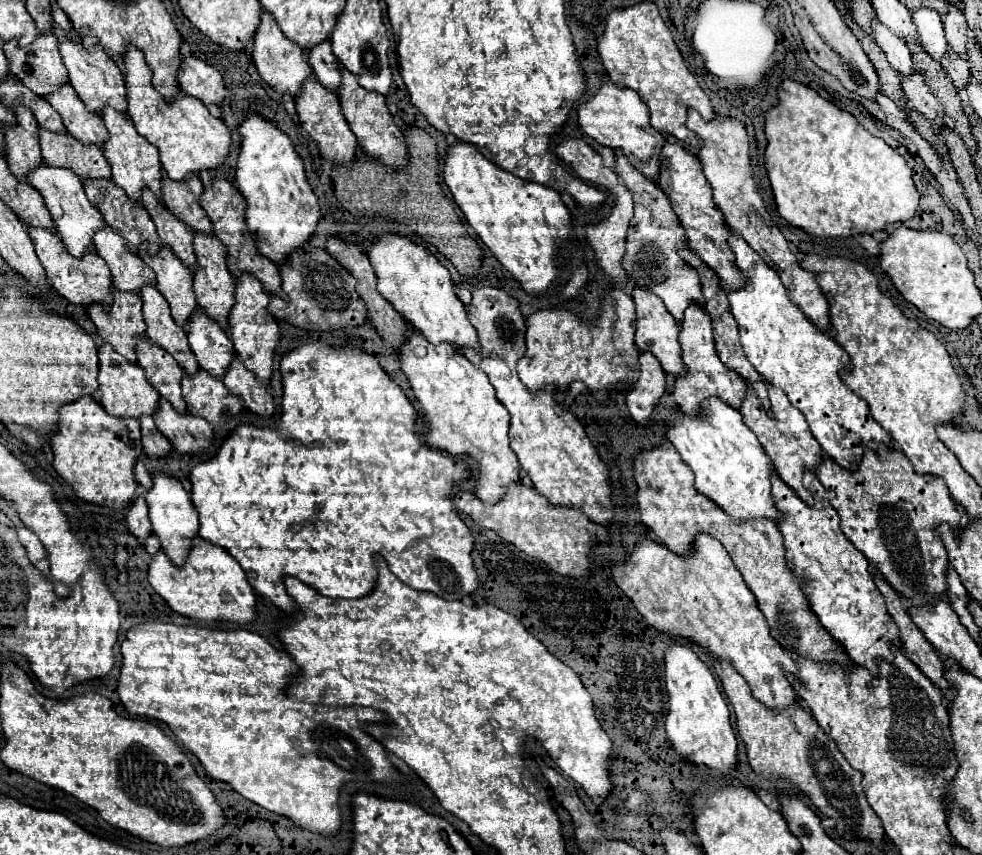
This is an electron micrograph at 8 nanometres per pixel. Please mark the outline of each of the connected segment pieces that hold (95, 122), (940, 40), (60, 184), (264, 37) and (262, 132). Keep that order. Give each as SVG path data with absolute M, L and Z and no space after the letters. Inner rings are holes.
M63 85L61 89L57 89L47 97L47 101L61 115L65 129L77 141L81 141L83 145L105 145L107 129L103 125L103 119L87 111L71 85Z
M919 7L913 13L913 23L919 29L919 41L925 45L925 51L941 61L947 55L947 41L945 41L945 31L941 25L941 17L935 9Z
M41 163L37 169L33 169L29 173L29 183L41 193L45 207L49 209L49 213L57 225L57 233L59 233L61 241L65 243L67 251L79 259L85 253L93 251L95 249L93 235L105 227L105 221L103 221L99 209L95 209L95 205L89 203L79 177L73 175L73 171L69 171L69 169L49 169L45 163Z
M263 11L261 15L261 25L255 33L255 43L253 43L253 61L257 65L257 71L261 75L261 79L273 87L277 93L281 95L291 95L293 99L301 93L301 87L303 83L311 77L311 67L309 67L309 57L307 57L307 51L303 51L301 47L297 47L293 41L289 41L279 25L275 23L275 19Z
M249 115L241 123L239 133L243 141L235 183L247 201L245 223L257 237L259 253L275 265L281 265L293 251L309 243L317 221L321 219L321 207L305 179L301 157L293 149L289 137L279 131L275 123L259 115Z

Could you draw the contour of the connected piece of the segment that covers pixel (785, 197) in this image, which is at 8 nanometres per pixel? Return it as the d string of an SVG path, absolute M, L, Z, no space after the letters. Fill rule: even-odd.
M791 79L779 87L779 105L767 113L765 121L767 149L765 165L773 187L779 215L797 229L819 239L841 239L853 235L871 235L891 225L901 225L913 219L919 193L913 183L913 171L907 161L891 149L883 139L871 135L851 113L841 111L813 89Z

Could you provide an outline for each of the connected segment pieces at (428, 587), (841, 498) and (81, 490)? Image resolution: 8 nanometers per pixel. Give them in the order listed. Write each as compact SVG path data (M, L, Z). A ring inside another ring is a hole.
M355 341L353 347L345 349L333 349L325 343L307 343L289 355L283 357L281 361L281 375L283 375L283 411L281 417L275 421L273 427L253 427L247 423L241 423L229 439L223 441L219 453L211 461L197 463L191 471L191 501L199 513L199 535L217 545L223 547L237 563L241 569L247 573L249 585L255 589L257 595L269 599L277 609L283 613L295 613L297 605L295 601L287 595L284 584L285 577L295 577L303 581L309 587L315 587L321 595L327 597L345 597L345 599L359 599L361 595L369 595L375 589L377 581L377 565L375 565L375 555L381 555L389 569L409 587L417 591L429 591L435 593L441 599L447 601L461 601L463 597L471 595L477 589L477 573L473 569L473 559L471 551L475 545L475 539L471 535L471 529L463 523L463 519L457 515L453 507L453 497L457 493L457 485L461 481L467 481L471 477L471 471L467 463L451 459L447 453L439 449L431 449L423 445L422 438L414 430L414 424L417 418L417 412L391 377L379 367L377 359L369 353L363 353Z
M865 449L857 477L831 459L825 459L819 465L817 477L827 491L837 495L831 499L831 505L841 515L845 537L871 561L871 567L881 573L901 597L911 605L933 605L945 597L949 559L937 527L947 523L959 533L961 515L949 497L947 485L939 477L919 475L901 451L891 449L885 451L885 459L871 449Z
M81 397L71 405L61 407L61 427L51 439L55 455L55 471L71 485L77 499L85 503L123 509L135 499L137 479L133 467L143 453L139 421L111 417L93 397Z

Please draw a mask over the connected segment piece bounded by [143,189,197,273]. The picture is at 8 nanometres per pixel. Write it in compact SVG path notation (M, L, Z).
M149 189L143 191L143 205L151 215L153 223L157 225L161 243L169 247L193 273L197 269L197 259L193 253L193 233L177 217L173 217L169 209L163 209L163 205L155 199L155 195Z

